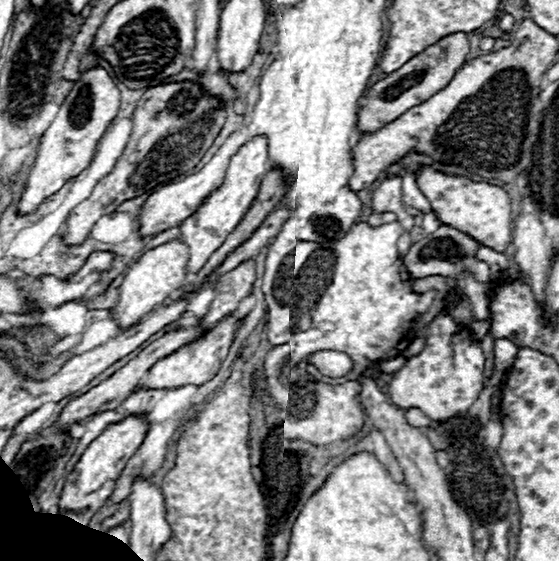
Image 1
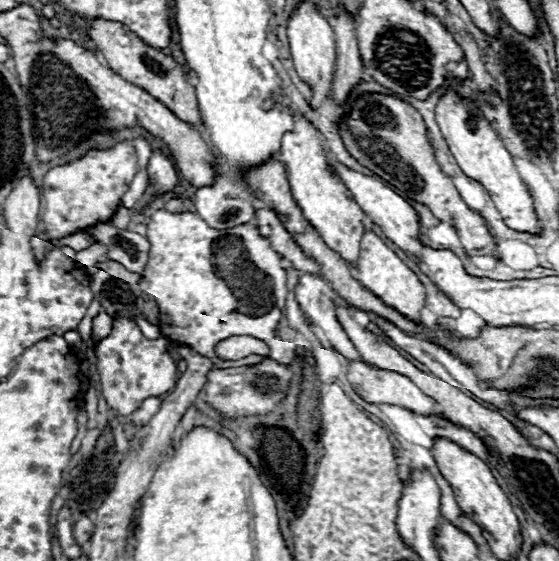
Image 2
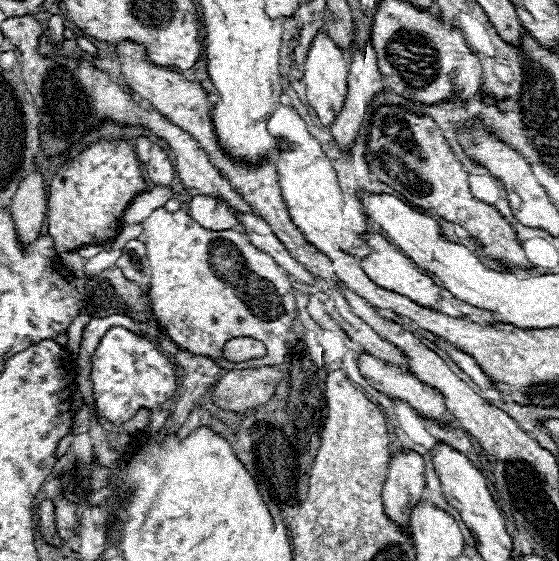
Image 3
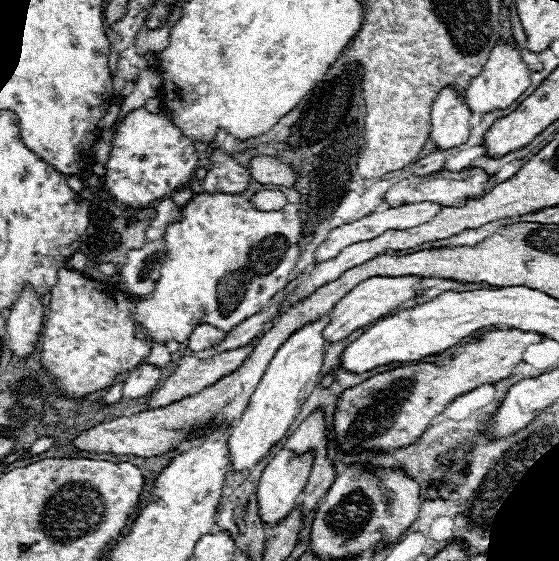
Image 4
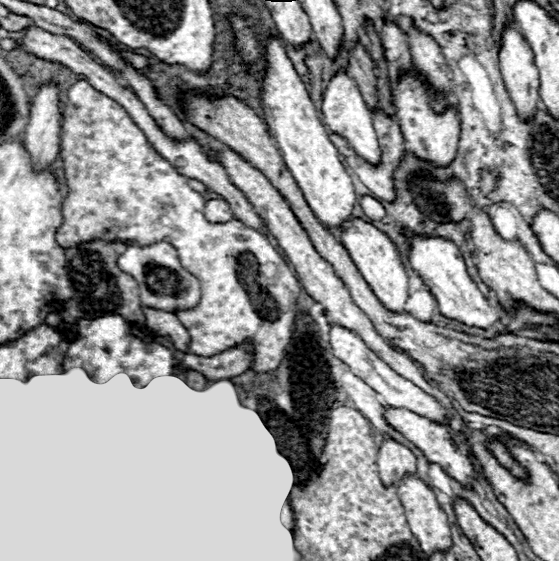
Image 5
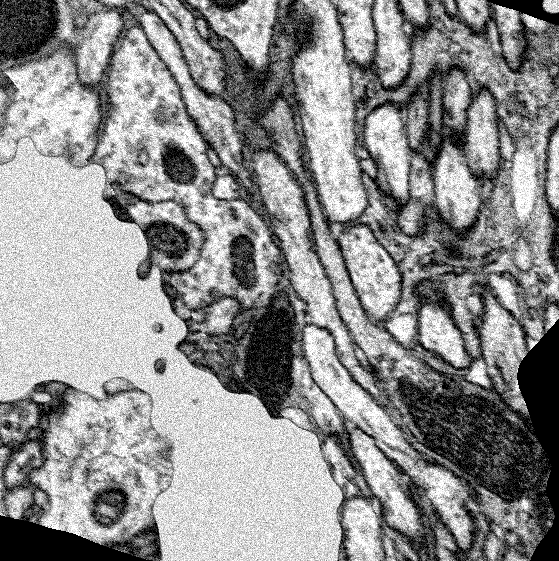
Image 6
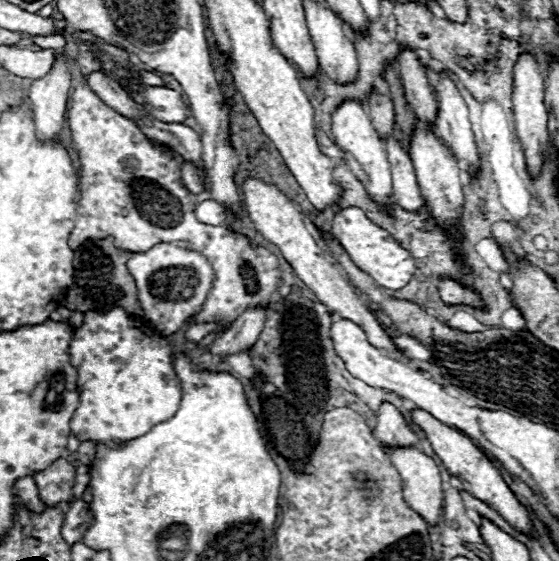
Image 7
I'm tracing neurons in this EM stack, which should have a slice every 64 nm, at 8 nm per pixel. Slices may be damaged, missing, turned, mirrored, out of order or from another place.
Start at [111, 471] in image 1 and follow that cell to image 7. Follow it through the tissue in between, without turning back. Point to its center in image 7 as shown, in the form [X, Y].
[512, 557]

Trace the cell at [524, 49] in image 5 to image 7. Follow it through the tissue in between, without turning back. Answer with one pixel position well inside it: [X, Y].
[529, 87]

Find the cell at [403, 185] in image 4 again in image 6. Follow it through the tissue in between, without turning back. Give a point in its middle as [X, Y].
[380, 475]

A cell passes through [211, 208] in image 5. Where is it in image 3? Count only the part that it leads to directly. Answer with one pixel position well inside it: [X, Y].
[212, 214]

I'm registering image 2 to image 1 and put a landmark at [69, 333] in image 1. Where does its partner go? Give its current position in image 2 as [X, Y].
[471, 340]

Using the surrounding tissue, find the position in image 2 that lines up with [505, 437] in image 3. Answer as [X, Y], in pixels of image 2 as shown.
[509, 438]

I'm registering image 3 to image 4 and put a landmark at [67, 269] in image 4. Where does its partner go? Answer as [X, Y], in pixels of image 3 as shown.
[65, 253]

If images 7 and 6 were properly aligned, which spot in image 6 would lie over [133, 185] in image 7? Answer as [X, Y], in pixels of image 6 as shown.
[160, 137]

